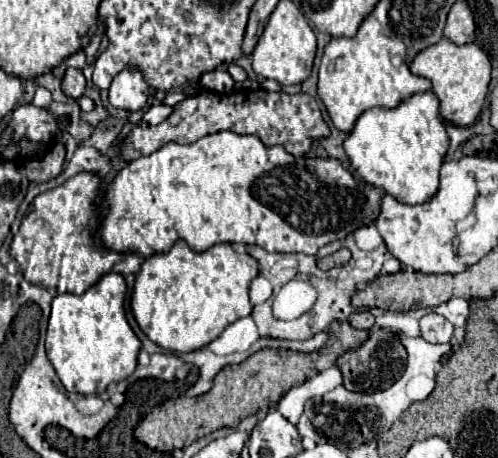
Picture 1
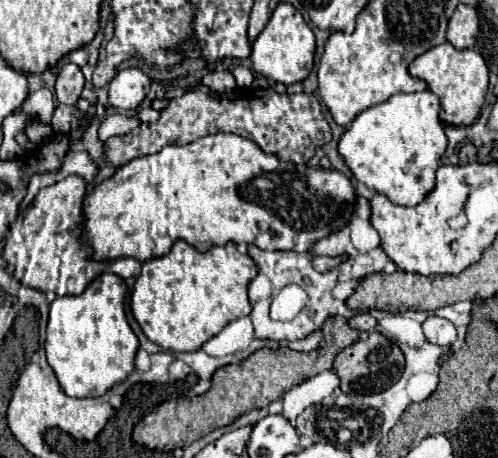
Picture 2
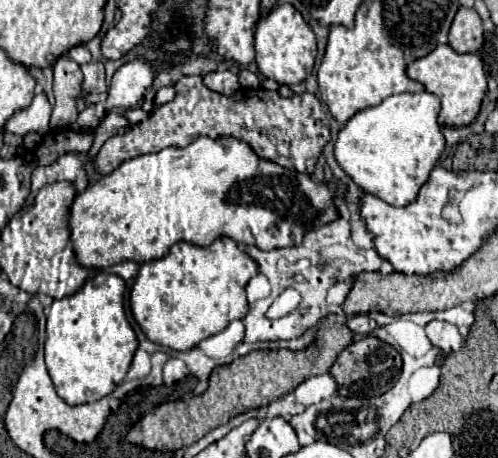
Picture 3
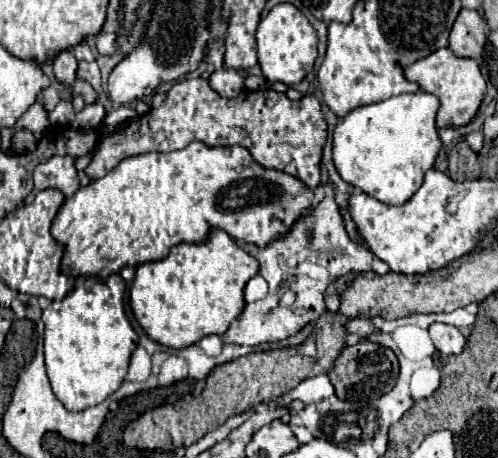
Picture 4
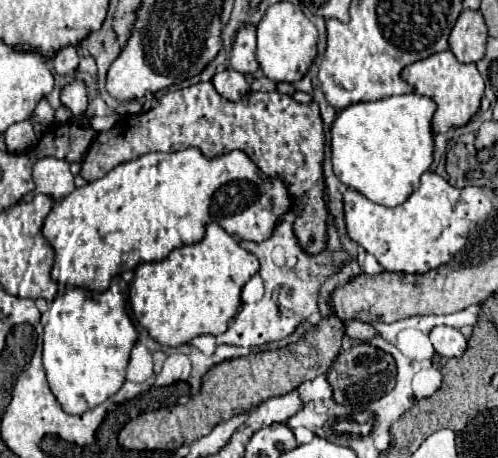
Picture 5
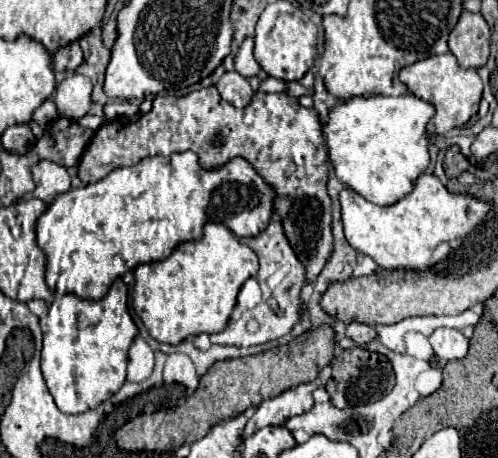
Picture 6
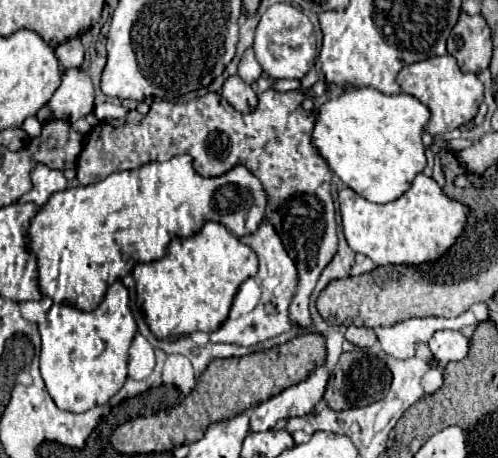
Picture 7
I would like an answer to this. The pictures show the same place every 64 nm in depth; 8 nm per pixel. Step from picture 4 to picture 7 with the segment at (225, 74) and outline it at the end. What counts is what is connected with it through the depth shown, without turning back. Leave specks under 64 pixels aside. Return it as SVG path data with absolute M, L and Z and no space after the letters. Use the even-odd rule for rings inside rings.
M230 76L224 86L222 86L222 92L220 92L238 112L252 112L258 104L258 98L254 94L254 90L244 82L240 80L240 76Z

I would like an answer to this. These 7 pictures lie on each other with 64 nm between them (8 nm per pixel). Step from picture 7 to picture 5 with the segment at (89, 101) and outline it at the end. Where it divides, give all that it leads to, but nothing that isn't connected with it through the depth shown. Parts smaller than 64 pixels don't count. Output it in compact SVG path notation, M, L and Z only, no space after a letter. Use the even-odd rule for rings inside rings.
M76 80L76 82L68 84L68 86L64 86L60 98L62 98L62 104L72 110L74 116L80 116L80 114L86 112L86 108L88 108L86 86L84 86L84 82L80 82L80 80Z

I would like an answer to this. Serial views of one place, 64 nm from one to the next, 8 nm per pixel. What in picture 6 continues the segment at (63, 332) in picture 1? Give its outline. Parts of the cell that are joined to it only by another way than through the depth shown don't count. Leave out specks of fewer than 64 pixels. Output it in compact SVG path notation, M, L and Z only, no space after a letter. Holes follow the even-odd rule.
M122 278L114 280L110 292L102 300L86 300L76 294L56 296L42 326L44 348L42 348L42 374L56 400L56 406L66 414L80 414L88 408L100 406L104 400L114 396L126 380L128 348L138 336L138 328L128 314L128 286Z

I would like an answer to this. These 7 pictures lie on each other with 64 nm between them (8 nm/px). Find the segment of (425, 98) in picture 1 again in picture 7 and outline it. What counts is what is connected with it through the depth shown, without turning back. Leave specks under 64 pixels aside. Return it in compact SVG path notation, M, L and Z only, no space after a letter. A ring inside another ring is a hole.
M350 88L342 92L336 98L330 98L326 104L322 104L316 126L314 126L314 146L320 150L320 156L328 162L332 172L356 194L362 198L376 202L376 204L388 204L396 198L400 198L426 166L426 146L422 142L422 132L426 122L430 120L430 110L416 100L410 94L396 94L388 96L374 88Z

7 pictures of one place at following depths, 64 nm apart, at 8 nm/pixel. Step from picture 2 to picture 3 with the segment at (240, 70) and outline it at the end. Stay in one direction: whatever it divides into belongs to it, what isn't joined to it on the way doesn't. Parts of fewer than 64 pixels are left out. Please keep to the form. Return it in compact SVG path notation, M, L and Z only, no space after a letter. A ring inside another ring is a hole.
M245 69L245 70L242 70L240 73L239 73L239 76L238 76L238 79L239 79L239 82L241 84L242 87L245 87L245 88L259 88L260 86L260 78L258 77L258 75L253 75L253 72Z

